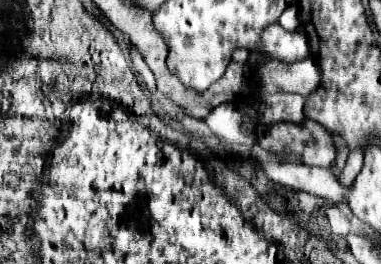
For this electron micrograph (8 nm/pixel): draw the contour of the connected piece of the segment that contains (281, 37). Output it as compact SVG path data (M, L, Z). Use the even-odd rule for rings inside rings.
M279 23L269 25L269 29L263 33L263 45L265 51L271 53L271 57L285 61L285 63L295 63L303 61L311 55L311 49L307 45L307 37L303 31L285 31Z

